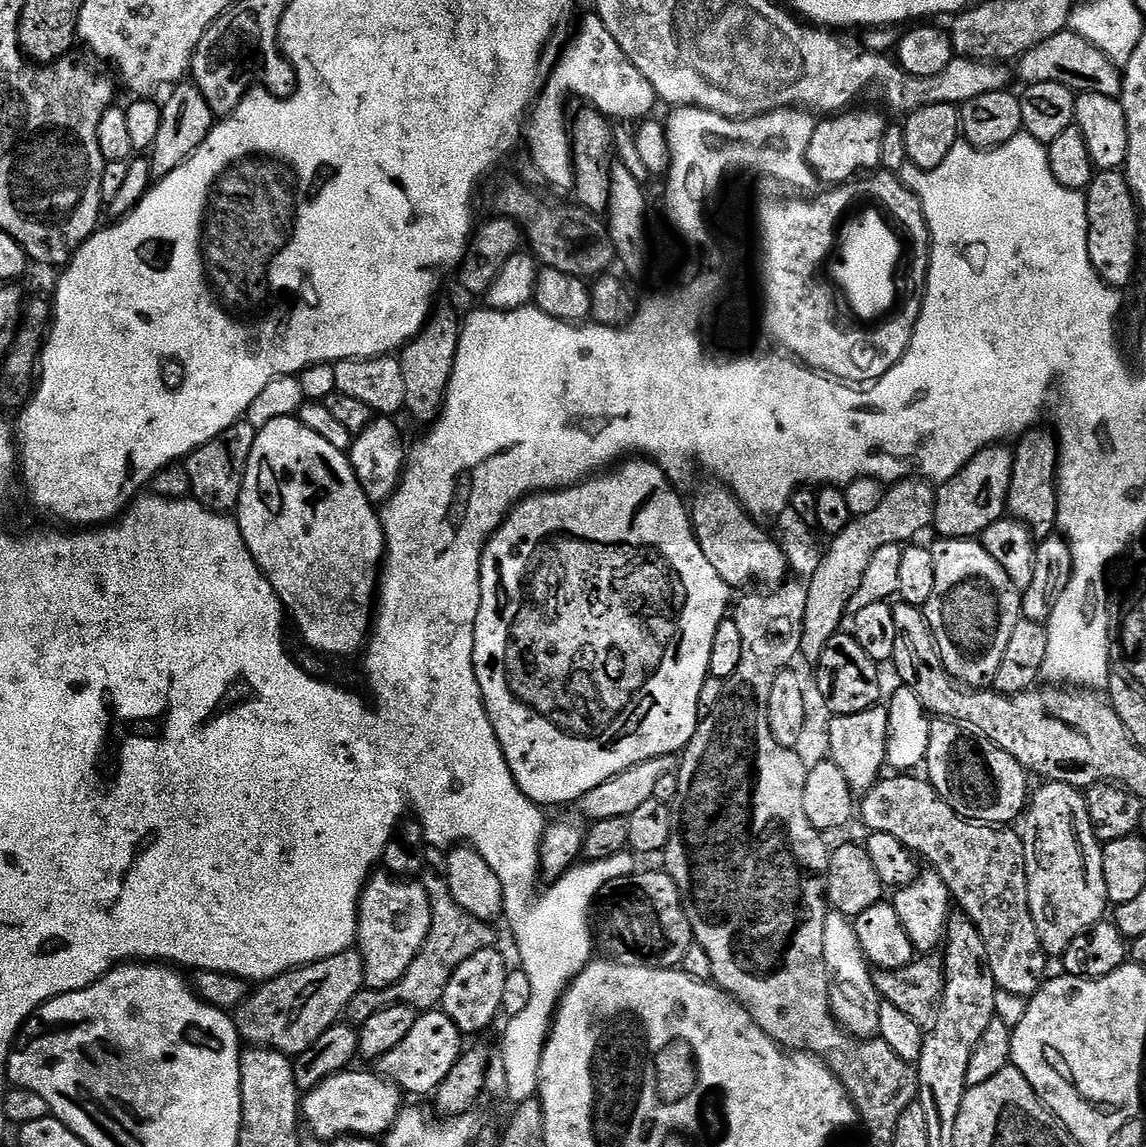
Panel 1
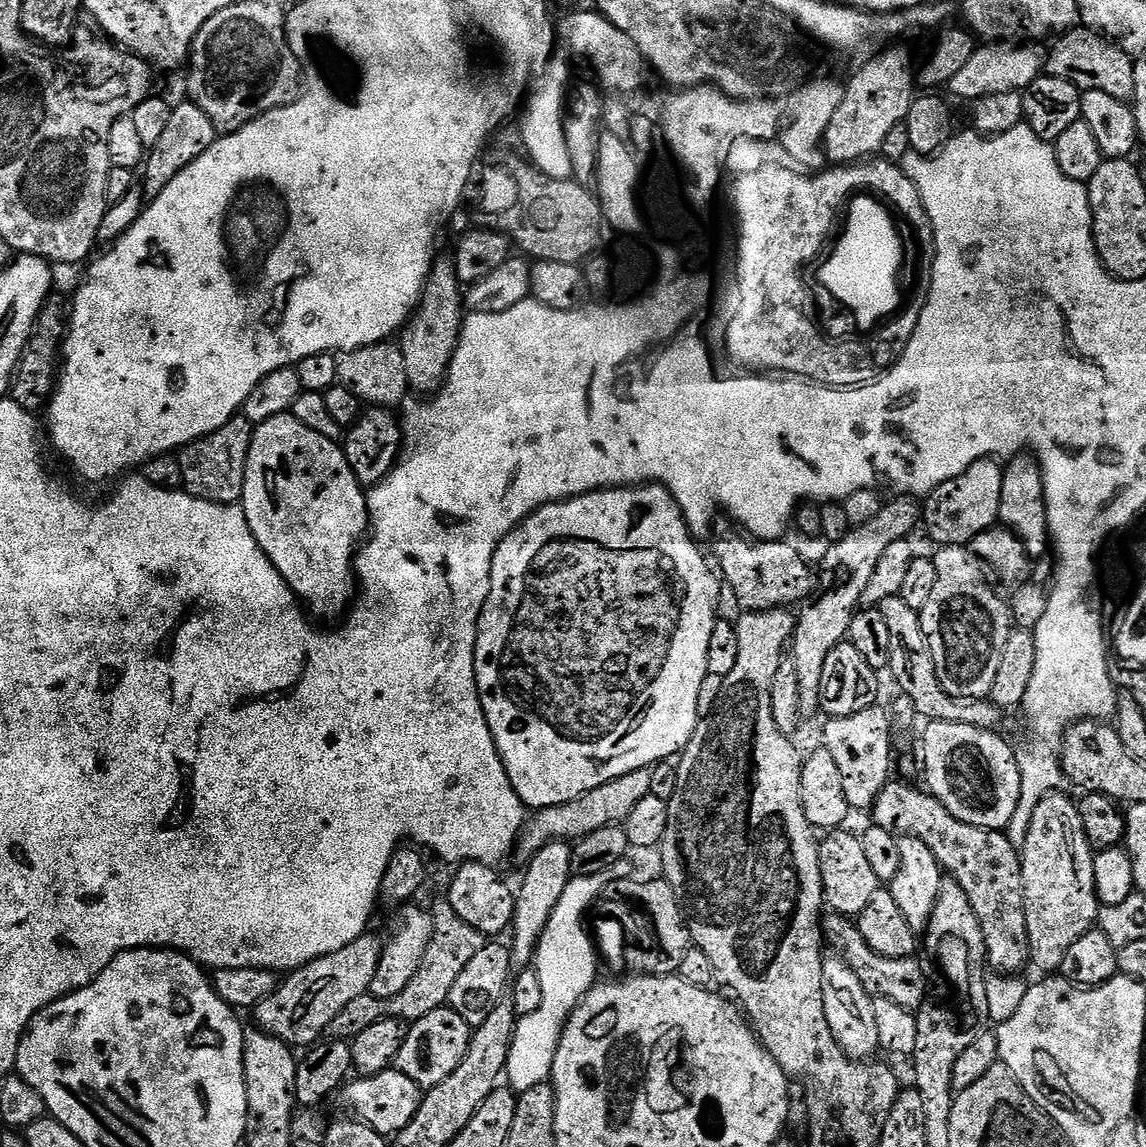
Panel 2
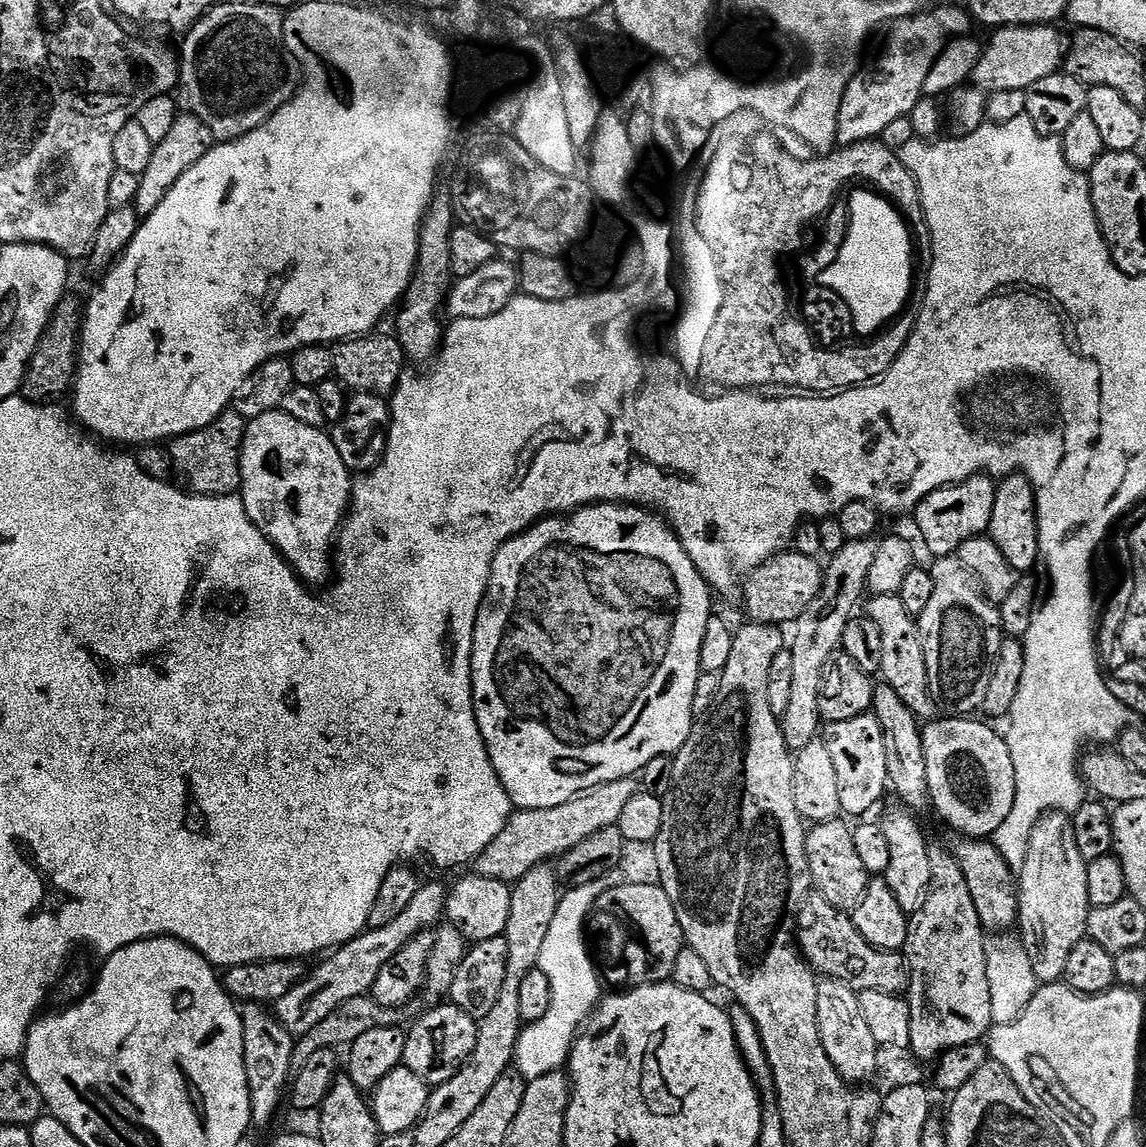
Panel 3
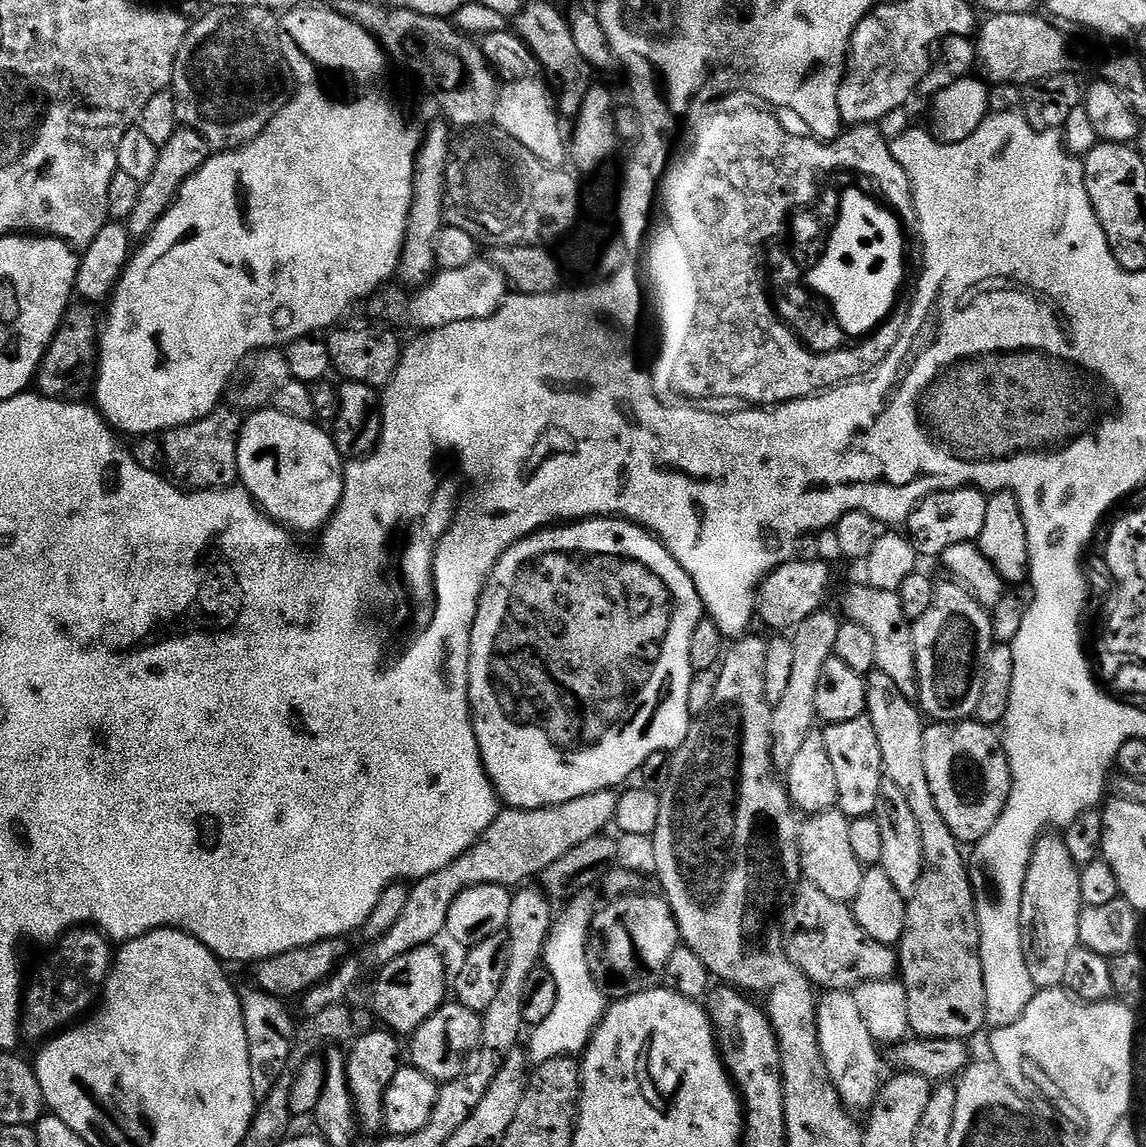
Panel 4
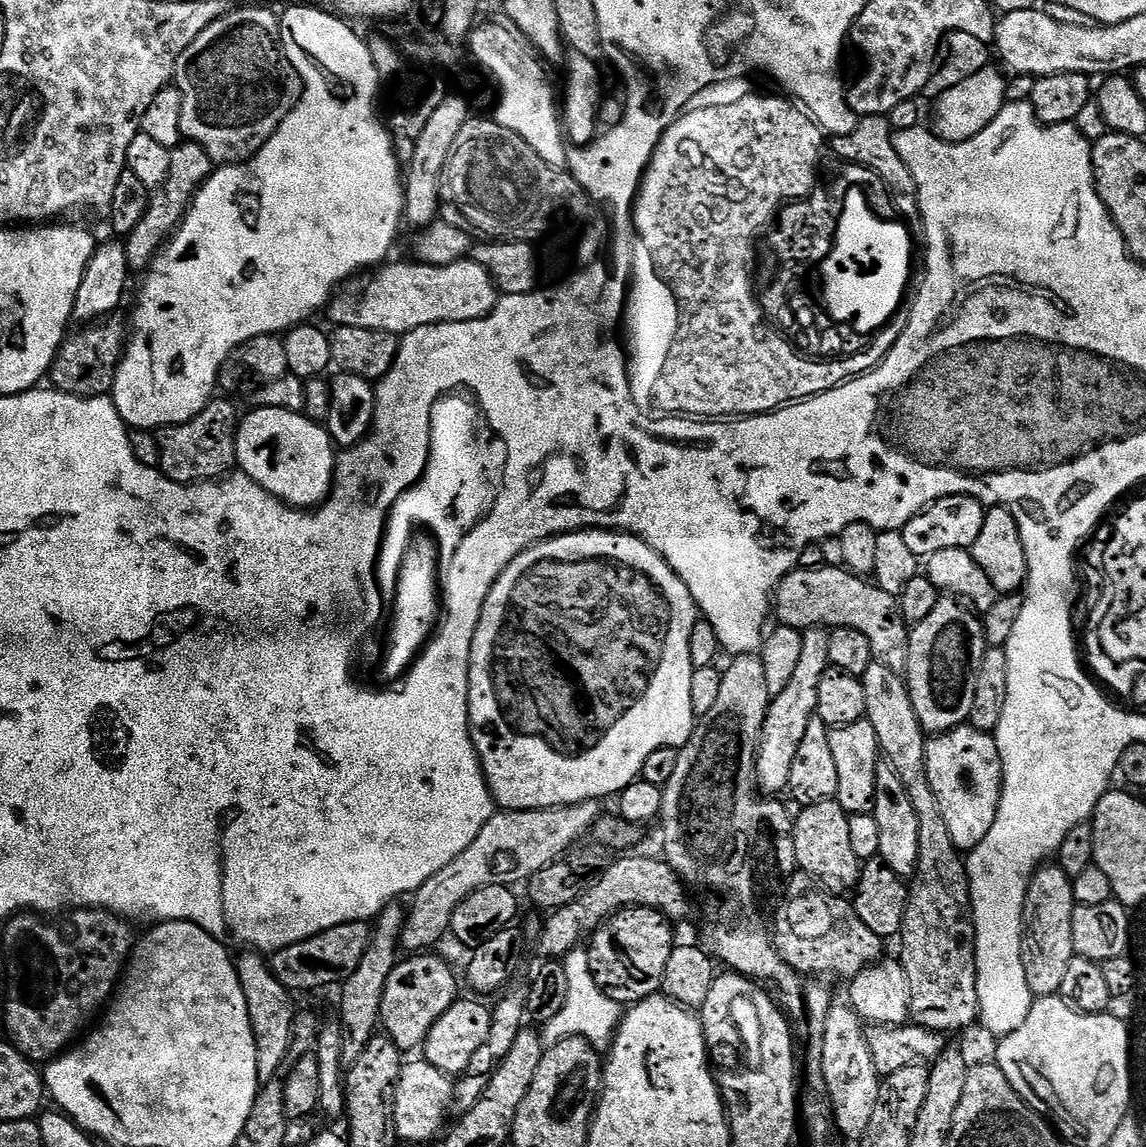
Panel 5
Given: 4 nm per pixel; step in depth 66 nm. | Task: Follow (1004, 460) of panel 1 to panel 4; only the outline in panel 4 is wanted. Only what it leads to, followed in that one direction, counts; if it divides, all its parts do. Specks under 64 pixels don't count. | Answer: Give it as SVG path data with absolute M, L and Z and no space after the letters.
M951 488L945 492L933 492L908 517L907 535L921 557L943 557L950 546L979 541L982 526L986 526L987 506L988 496L978 488Z

